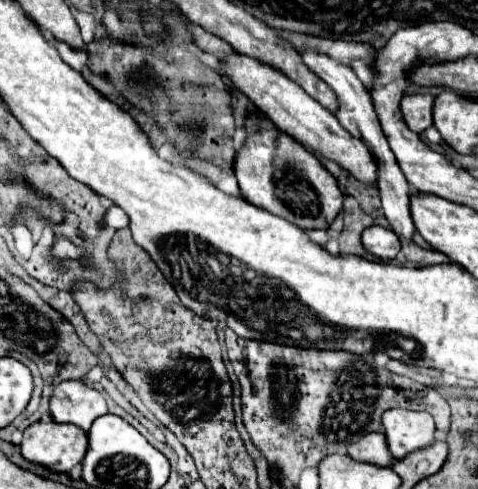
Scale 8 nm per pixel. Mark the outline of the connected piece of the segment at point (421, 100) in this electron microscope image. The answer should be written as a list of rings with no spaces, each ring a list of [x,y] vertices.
[[[405,94],[401,100],[401,112],[407,126],[421,134],[425,128],[433,124],[433,96],[431,94]]]

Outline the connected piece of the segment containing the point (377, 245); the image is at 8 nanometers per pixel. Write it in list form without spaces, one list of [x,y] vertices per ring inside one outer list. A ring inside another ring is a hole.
[[[369,226],[363,230],[361,242],[367,252],[371,252],[379,260],[393,260],[399,250],[401,242],[393,230],[381,228],[381,226]]]

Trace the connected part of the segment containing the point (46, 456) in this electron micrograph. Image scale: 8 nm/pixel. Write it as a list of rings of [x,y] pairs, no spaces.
[[[35,422],[23,432],[21,456],[37,466],[43,466],[51,472],[69,472],[75,464],[79,464],[87,450],[87,434],[73,424],[57,424],[57,422]]]

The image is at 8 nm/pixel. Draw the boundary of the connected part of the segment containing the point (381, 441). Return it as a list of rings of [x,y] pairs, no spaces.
[[[381,432],[365,434],[361,440],[351,444],[347,448],[347,454],[357,462],[367,462],[375,466],[389,466],[389,448],[385,442],[385,436]]]

